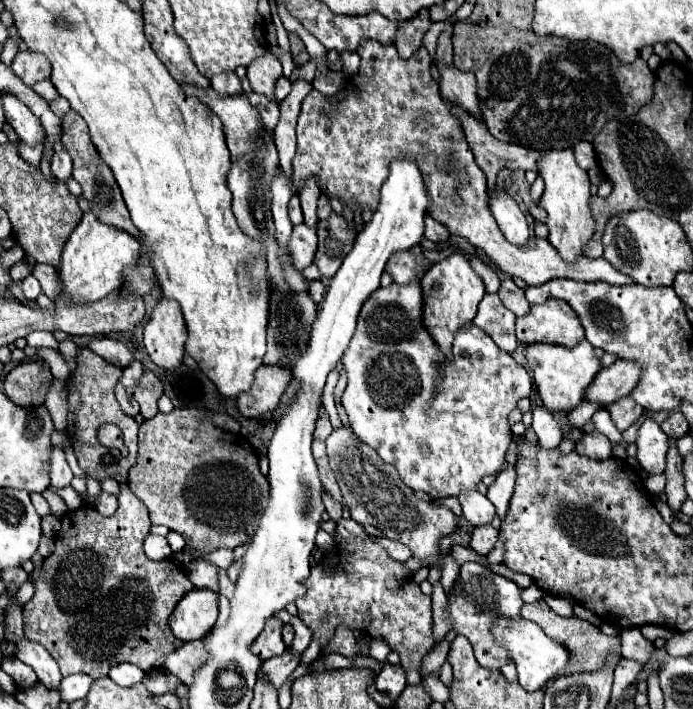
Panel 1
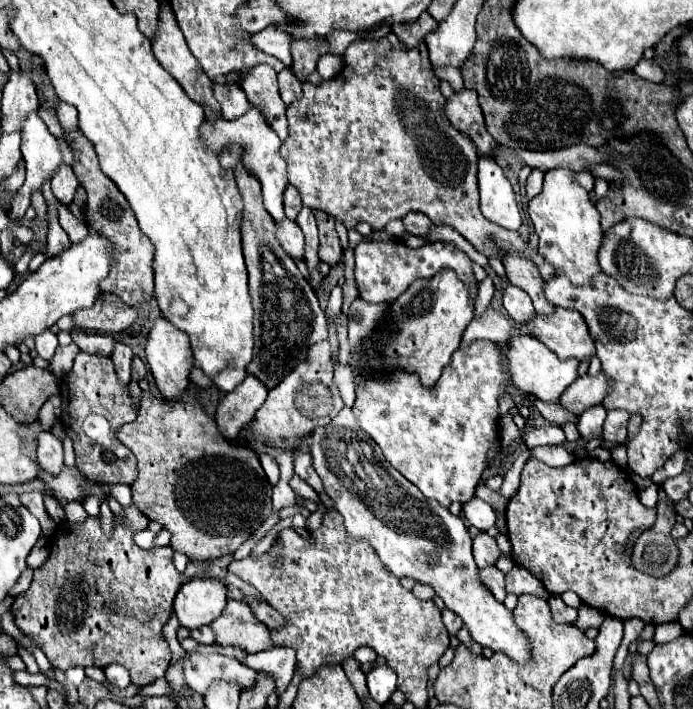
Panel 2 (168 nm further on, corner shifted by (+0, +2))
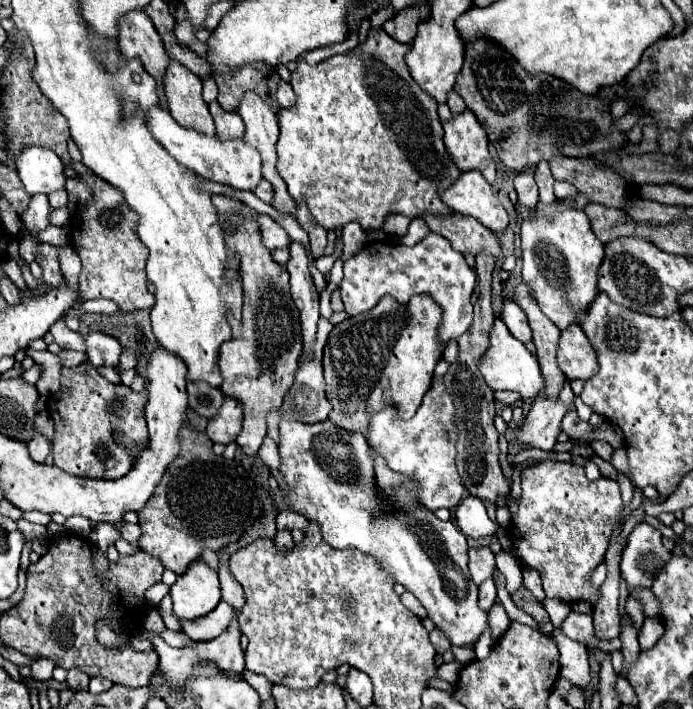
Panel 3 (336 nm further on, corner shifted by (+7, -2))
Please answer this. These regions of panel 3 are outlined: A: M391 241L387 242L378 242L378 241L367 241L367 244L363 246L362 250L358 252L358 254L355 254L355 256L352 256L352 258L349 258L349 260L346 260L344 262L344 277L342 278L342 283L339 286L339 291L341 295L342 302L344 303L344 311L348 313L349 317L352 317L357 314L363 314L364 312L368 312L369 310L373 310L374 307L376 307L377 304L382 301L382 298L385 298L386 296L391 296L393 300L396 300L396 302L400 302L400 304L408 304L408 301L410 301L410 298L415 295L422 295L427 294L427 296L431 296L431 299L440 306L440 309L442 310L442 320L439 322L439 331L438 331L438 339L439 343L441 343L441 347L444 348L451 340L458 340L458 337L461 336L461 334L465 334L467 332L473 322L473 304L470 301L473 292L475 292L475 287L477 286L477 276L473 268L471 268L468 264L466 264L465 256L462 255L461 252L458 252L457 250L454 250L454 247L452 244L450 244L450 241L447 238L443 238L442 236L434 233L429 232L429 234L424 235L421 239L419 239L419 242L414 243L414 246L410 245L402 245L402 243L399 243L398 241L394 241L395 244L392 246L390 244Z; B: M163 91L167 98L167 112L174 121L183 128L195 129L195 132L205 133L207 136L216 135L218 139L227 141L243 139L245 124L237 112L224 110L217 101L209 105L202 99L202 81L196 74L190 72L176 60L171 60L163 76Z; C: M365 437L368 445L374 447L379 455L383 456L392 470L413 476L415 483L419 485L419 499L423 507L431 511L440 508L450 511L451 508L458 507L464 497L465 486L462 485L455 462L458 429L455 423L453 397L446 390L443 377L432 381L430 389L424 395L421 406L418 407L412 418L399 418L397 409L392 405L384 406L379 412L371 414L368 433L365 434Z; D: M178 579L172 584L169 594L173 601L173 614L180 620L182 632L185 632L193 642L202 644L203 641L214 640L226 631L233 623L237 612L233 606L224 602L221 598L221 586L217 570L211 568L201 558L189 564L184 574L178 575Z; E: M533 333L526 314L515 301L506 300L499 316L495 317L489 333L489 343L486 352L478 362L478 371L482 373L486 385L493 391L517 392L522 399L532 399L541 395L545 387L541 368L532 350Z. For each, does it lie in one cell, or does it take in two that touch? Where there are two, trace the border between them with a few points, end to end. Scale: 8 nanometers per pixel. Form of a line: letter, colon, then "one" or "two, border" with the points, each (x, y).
A: one
B: two, border (209, 105), (208, 111), (213, 121), (215, 134)
C: one
D: two, border (222, 600), (205, 615), (193, 620), (180, 620)
E: two, border (497, 316), (517, 339), (531, 348)

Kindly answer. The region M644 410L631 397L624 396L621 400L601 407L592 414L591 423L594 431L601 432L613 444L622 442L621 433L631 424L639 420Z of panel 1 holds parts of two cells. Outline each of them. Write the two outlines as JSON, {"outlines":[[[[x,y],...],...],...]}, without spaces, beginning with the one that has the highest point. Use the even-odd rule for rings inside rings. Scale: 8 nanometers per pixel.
{"outlines":[[[[624,396],[624,398],[612,404],[608,404],[606,409],[615,427],[621,433],[627,430],[636,420],[639,420],[639,417],[644,412],[643,408],[628,396]]],[[[601,407],[599,410],[592,414],[591,423],[593,423],[594,431],[601,432],[613,444],[622,442],[622,435],[614,425],[613,420],[610,418],[609,412],[606,407]]]]}

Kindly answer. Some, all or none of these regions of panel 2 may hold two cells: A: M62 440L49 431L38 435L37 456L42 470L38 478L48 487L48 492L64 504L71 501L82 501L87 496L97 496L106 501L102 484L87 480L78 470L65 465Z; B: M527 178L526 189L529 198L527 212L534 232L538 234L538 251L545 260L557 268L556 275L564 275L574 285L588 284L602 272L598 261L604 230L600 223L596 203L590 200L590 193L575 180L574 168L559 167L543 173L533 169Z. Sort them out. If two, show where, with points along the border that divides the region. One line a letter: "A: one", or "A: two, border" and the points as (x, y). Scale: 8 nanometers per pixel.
A: two, border (64, 464), (56, 475), (42, 469)
B: two, border (544, 173), (540, 191), (529, 201)

